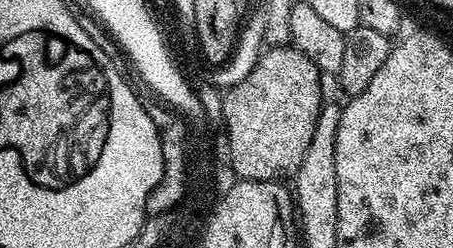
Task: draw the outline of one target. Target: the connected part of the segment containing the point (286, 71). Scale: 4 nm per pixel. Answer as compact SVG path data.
M273 46L265 49L253 71L236 86L223 91L224 125L228 135L229 163L237 179L245 182L279 182L291 179L302 168L302 159L314 140L314 128L318 124L320 107L326 98L320 91L322 71L310 56L295 46Z

